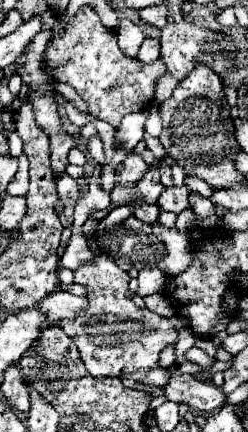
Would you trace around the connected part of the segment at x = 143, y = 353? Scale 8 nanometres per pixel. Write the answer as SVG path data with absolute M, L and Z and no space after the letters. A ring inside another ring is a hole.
M96 256L96 260L80 268L74 274L74 282L84 284L88 288L86 298L90 300L90 308L76 320L62 320L62 330L74 340L80 350L82 362L86 370L96 376L118 376L132 378L150 386L164 386L164 374L150 374L158 368L160 352L166 346L174 346L182 330L190 330L190 318L174 314L172 318L158 316L146 308L138 308L132 298L128 298L128 274L120 270L108 256Z

